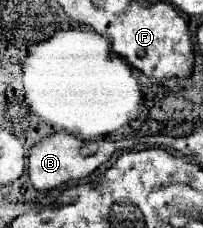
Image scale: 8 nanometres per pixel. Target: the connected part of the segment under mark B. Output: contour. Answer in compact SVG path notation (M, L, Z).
M56 132L52 136L46 136L44 140L40 140L38 144L34 144L30 148L30 156L28 156L30 182L34 184L36 190L50 190L50 188L56 188L68 180L86 178L98 166L102 166L115 151L131 149L131 144L126 139L122 141L96 140L96 142L86 144L84 140L78 140L68 132Z

